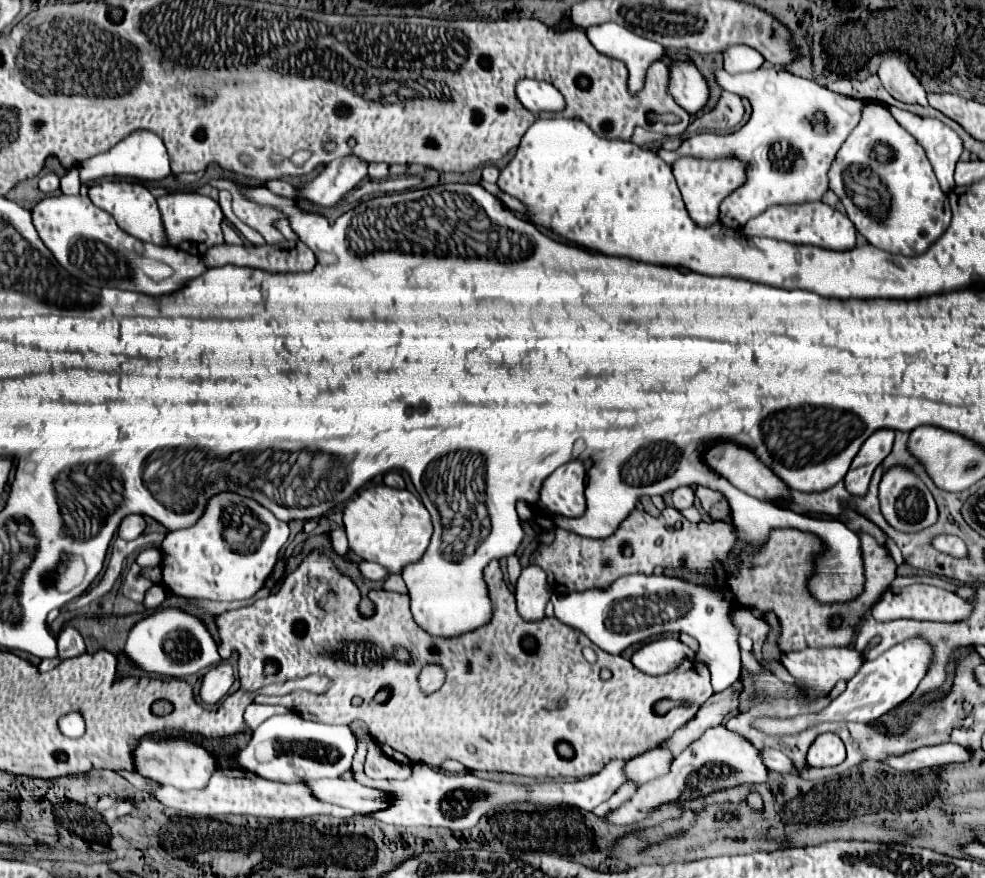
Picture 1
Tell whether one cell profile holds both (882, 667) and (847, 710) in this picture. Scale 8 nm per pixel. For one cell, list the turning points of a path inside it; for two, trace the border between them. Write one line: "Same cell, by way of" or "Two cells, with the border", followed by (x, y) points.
Same cell, by way of (893, 680), (862, 702), (847, 708)

